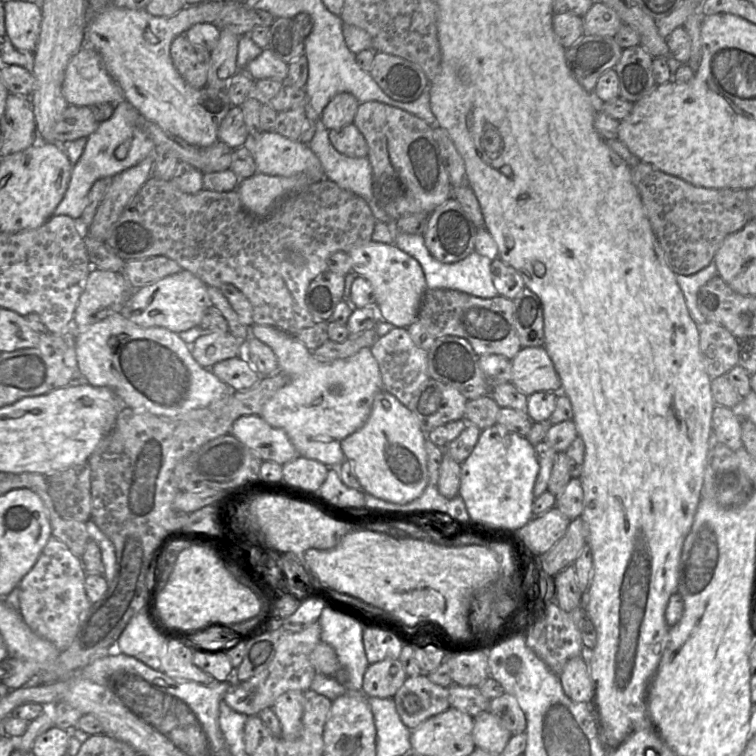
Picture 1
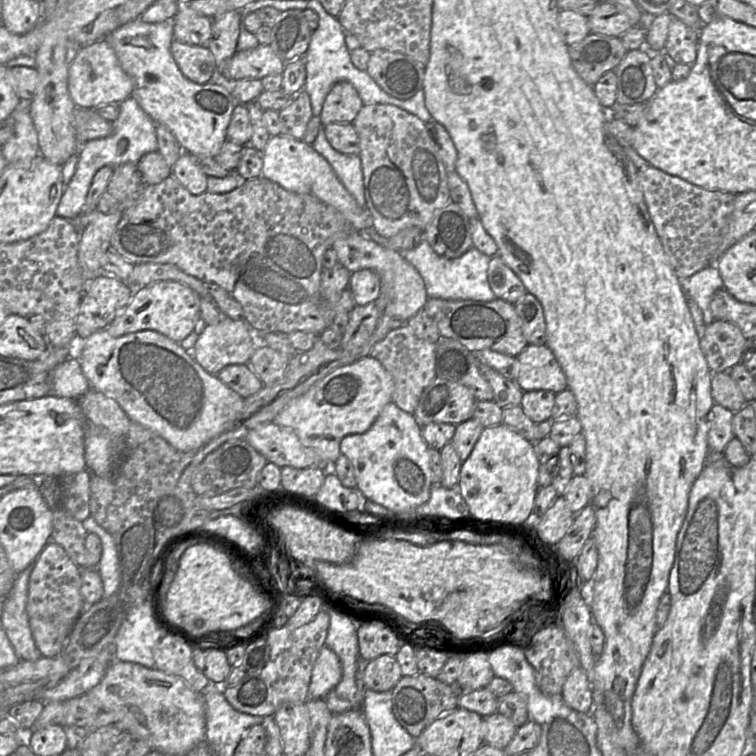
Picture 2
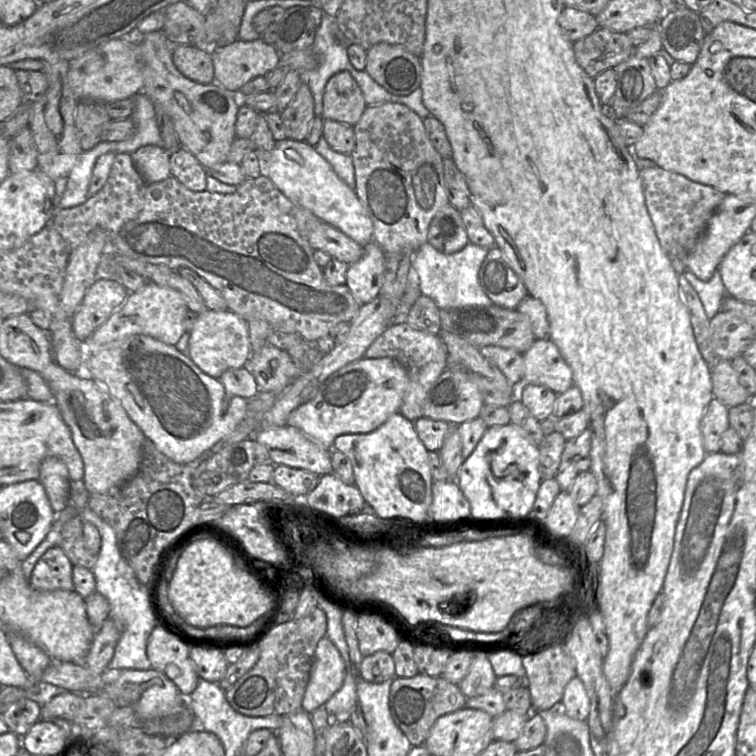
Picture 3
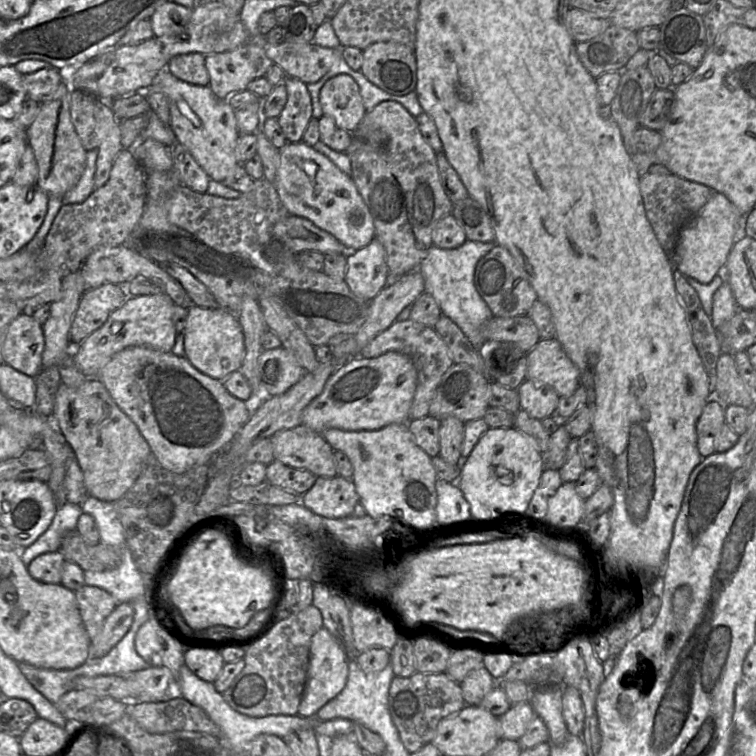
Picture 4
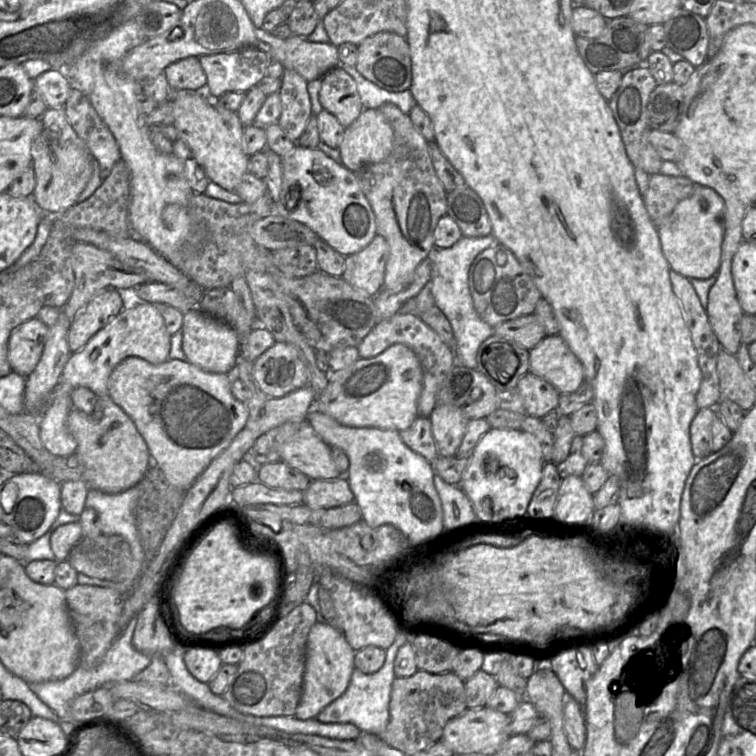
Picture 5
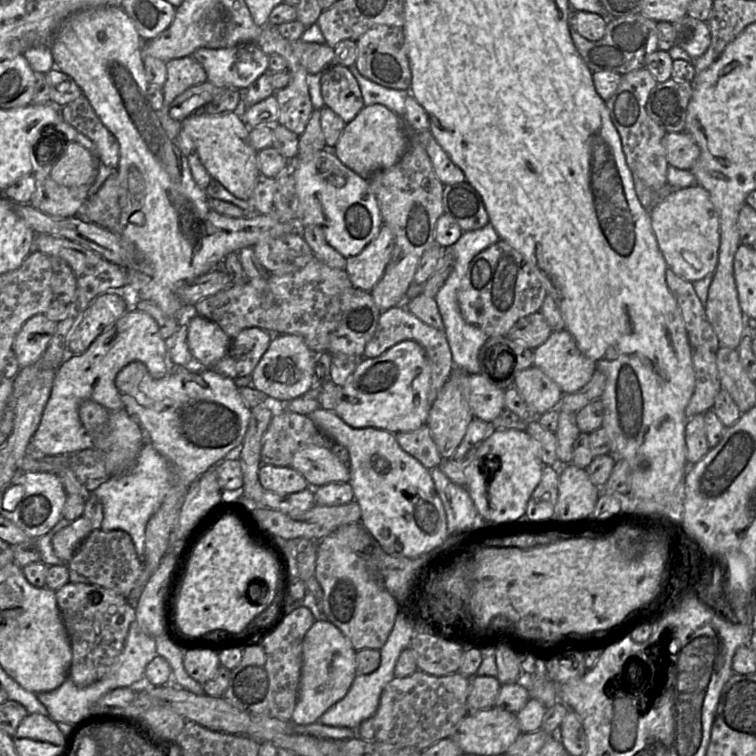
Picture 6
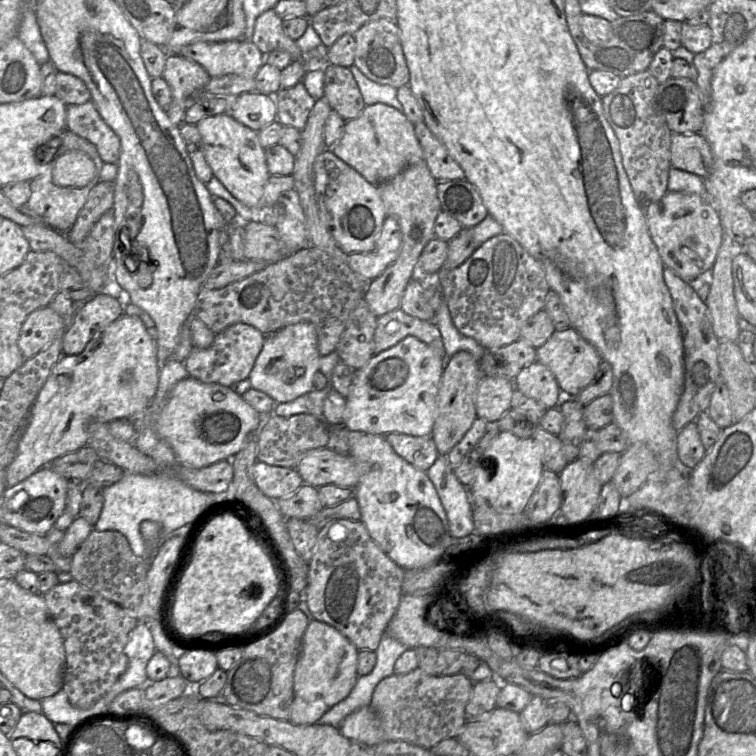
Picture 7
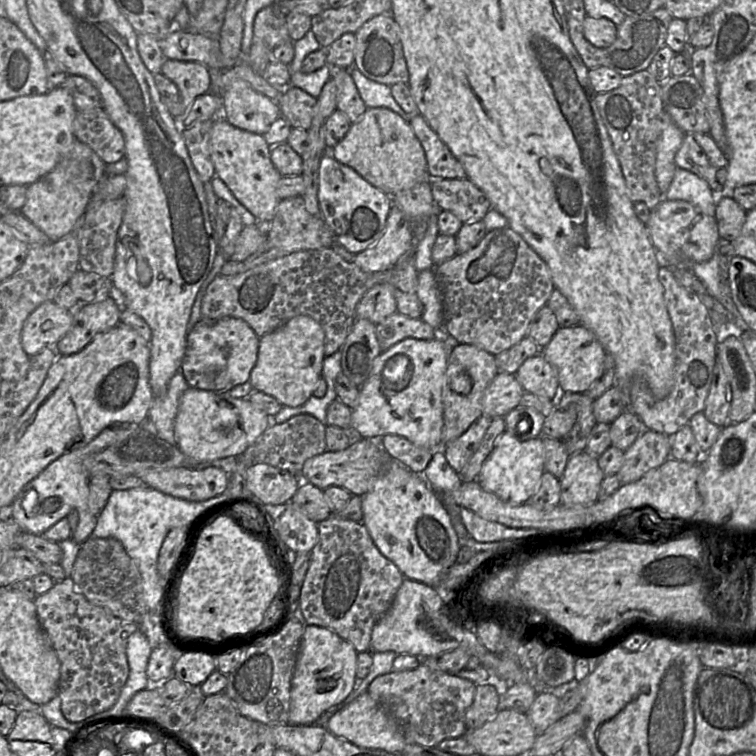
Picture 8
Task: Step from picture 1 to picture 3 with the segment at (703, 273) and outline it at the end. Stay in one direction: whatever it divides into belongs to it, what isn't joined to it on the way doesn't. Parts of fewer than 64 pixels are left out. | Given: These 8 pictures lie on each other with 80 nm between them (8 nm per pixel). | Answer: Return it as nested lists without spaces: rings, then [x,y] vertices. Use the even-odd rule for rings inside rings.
[[[718,269],[707,282],[701,281],[690,271],[686,271],[683,275],[697,292],[707,317],[713,319],[722,309],[723,300],[727,295]]]

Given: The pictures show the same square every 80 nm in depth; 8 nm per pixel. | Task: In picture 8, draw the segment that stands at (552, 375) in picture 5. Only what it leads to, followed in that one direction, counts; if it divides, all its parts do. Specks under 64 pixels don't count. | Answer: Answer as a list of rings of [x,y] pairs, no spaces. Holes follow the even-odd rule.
[[[576,325],[559,328],[541,354],[556,370],[561,390],[585,393],[601,376],[607,353],[592,331]]]

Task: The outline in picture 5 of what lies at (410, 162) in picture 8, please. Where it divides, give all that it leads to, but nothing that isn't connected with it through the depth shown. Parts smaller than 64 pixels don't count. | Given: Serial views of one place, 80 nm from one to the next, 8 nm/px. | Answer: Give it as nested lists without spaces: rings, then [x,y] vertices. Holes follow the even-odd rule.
[[[378,108],[363,109],[344,130],[337,148],[341,164],[350,171],[386,158],[393,145],[393,130]]]

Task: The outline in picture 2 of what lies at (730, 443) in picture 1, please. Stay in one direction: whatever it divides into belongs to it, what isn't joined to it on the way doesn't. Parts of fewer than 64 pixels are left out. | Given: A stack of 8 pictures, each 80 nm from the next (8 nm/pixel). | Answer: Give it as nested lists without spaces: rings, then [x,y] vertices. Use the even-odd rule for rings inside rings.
[[[715,403],[709,412],[708,446],[710,451],[723,453],[727,444],[735,437],[733,431],[734,412]]]

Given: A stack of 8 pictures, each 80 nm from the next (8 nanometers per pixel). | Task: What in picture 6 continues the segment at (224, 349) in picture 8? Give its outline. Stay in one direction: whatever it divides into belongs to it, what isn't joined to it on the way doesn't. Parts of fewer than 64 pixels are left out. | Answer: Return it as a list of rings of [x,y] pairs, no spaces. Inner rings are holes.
[[[256,327],[243,329],[231,339],[227,354],[211,369],[234,380],[250,377],[268,349],[273,336],[274,334]]]

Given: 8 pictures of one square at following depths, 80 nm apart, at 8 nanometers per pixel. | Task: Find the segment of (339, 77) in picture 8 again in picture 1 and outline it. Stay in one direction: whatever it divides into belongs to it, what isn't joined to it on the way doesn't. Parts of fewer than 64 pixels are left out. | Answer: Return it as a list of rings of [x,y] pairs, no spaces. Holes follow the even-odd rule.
[[[348,92],[336,94],[324,107],[320,120],[328,129],[338,129],[353,123],[359,101]]]

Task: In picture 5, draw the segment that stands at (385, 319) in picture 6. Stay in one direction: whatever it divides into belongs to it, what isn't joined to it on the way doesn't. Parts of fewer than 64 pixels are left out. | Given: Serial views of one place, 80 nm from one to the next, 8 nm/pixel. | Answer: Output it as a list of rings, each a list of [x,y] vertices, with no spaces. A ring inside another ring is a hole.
[[[396,313],[390,318],[379,321],[370,333],[358,345],[360,358],[373,358],[394,344],[404,344],[409,347],[420,361],[423,372],[423,386],[418,400],[418,417],[429,417],[437,405],[437,399],[442,385],[452,368],[456,365],[453,350],[445,344],[440,336],[415,313]]]

